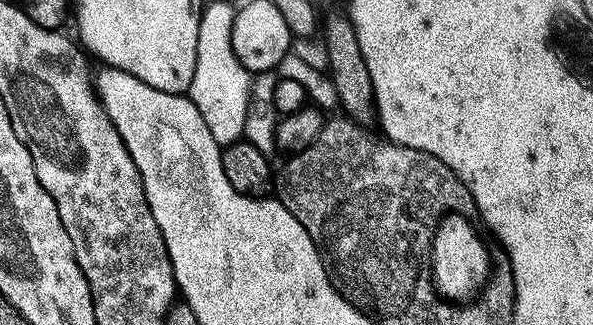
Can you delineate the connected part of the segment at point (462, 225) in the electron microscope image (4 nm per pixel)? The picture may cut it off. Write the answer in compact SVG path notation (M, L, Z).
M451 213L442 217L434 230L433 245L430 247L428 268L432 274L434 288L439 297L455 303L466 303L477 298L487 284L492 253L484 242L478 238L478 233L473 229L471 218L460 214Z

